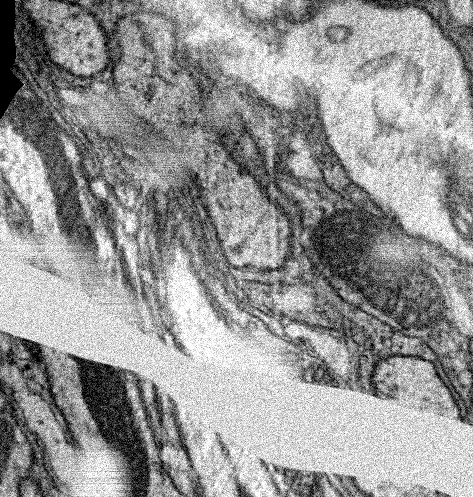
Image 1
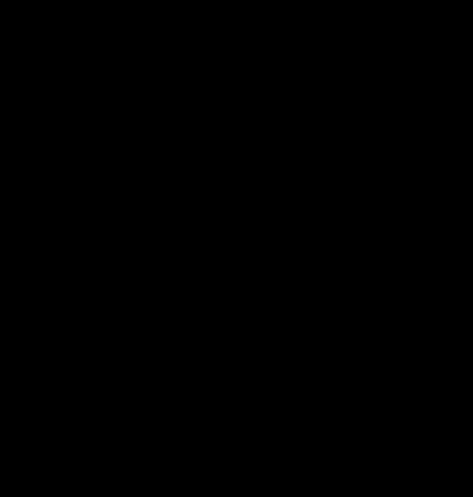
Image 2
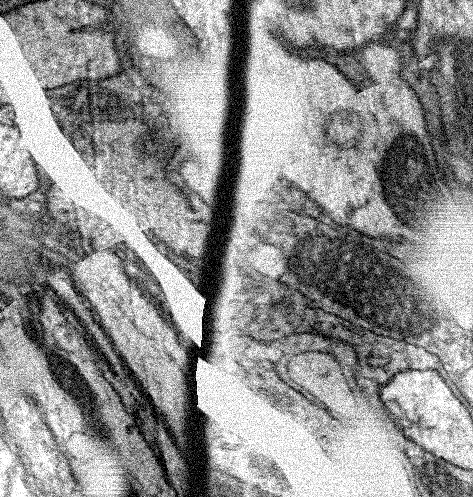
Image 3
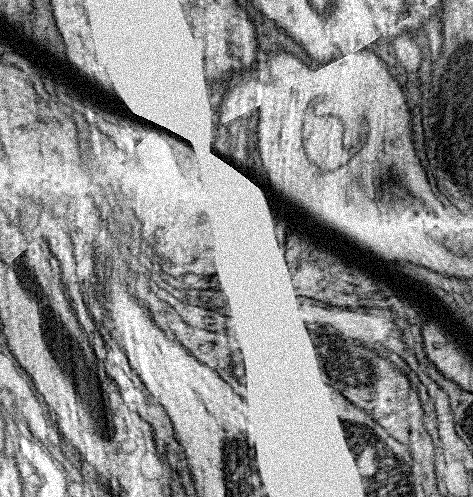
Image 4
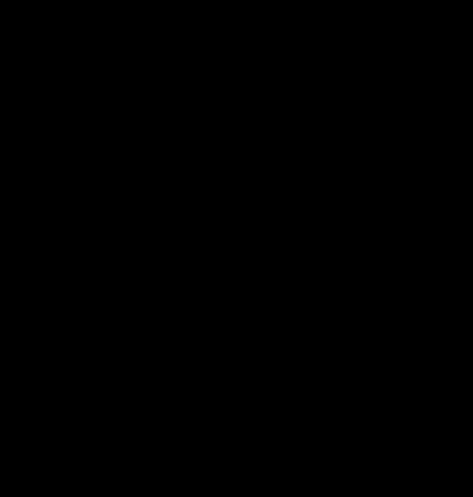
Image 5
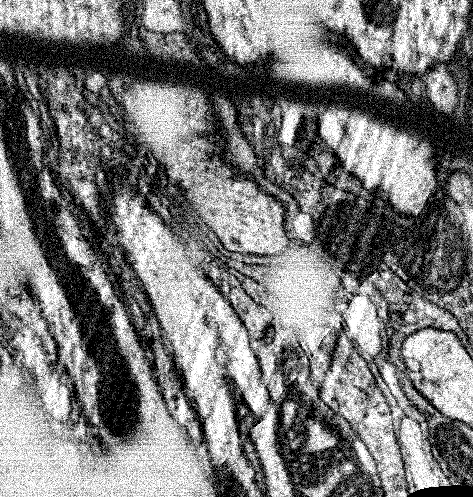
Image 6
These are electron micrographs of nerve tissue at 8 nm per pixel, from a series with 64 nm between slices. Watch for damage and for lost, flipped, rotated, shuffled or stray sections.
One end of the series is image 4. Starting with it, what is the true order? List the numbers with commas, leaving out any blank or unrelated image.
4, 1, 6, 3

